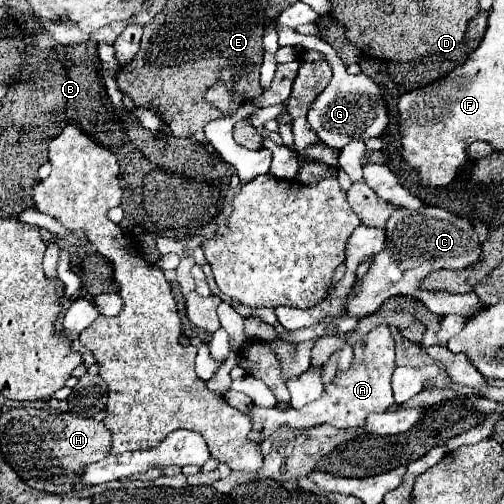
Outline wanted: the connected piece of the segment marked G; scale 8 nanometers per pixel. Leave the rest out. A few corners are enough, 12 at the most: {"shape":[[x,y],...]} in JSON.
{"shape":[[327,44],[329,86],[307,122],[333,148],[387,128],[381,88]]}

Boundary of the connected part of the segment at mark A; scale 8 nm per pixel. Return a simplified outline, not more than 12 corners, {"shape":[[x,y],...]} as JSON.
{"shape":[[383,324],[353,368],[299,410],[253,404],[249,438],[277,428],[363,426],[393,404],[395,344]]}

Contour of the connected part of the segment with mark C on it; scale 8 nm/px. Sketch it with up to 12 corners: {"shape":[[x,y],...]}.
{"shape":[[401,208],[387,242],[355,282],[345,316],[361,320],[391,296],[413,296],[427,270],[481,256],[471,222],[443,208]]}

